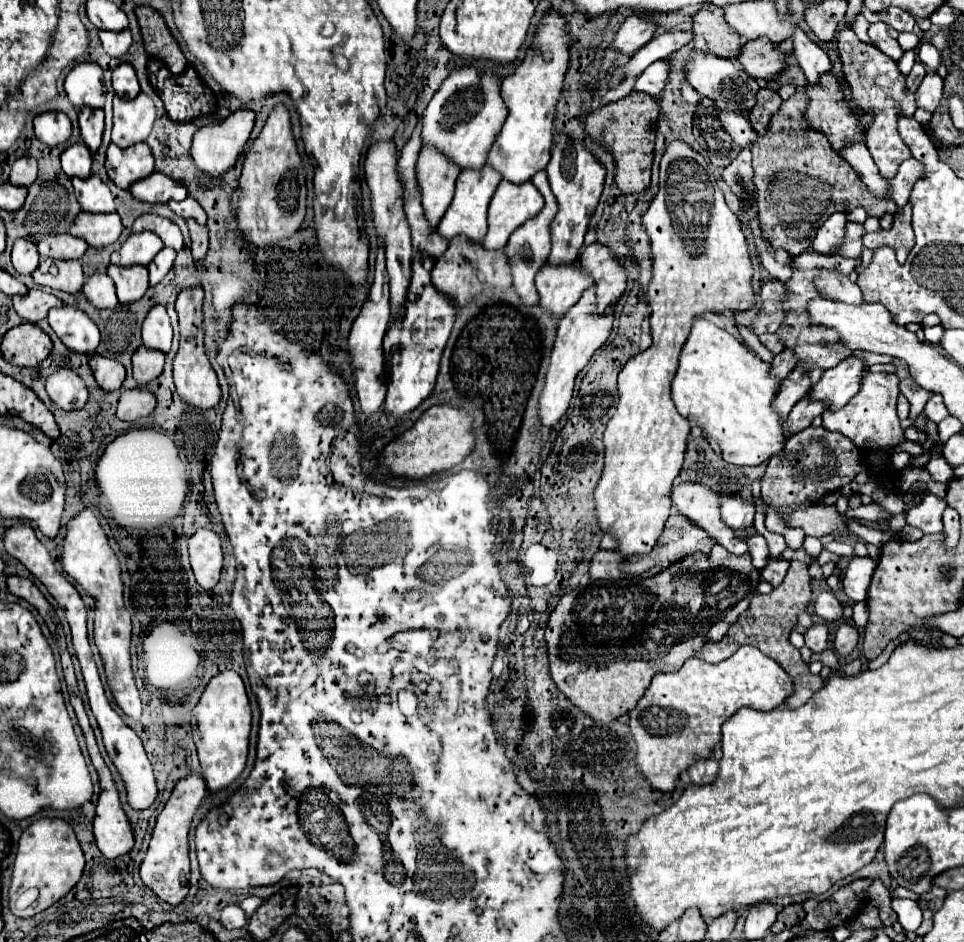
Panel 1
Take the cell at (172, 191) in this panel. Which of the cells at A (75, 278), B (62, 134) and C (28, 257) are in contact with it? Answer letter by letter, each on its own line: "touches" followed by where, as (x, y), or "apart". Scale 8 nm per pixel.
A: apart
B: apart
C: apart

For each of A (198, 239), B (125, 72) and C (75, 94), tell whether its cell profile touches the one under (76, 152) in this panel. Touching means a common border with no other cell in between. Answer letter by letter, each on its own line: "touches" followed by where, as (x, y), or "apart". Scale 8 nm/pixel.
A: apart
B: apart
C: apart

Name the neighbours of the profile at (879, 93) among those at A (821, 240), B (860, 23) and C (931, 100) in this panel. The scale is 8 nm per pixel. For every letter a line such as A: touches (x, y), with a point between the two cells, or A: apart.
A: apart
B: touches (859, 38)
C: touches (915, 101)

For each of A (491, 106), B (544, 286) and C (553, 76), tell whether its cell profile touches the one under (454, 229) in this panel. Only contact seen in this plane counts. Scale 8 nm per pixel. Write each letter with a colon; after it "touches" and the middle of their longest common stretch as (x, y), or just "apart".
A: touches (473, 168)
B: apart
C: touches (495, 169)

